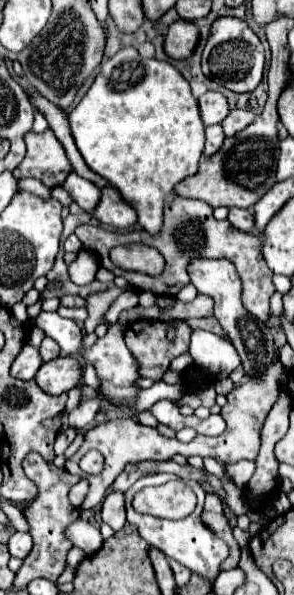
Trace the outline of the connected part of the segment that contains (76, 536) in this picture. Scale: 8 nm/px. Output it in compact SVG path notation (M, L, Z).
M77 518L77 522L71 522L65 528L65 538L69 538L73 542L73 546L81 548L85 554L93 554L101 548L103 538L99 528L95 528L91 522Z

